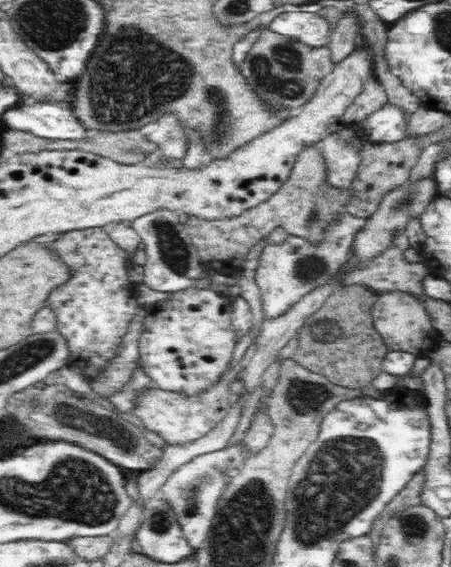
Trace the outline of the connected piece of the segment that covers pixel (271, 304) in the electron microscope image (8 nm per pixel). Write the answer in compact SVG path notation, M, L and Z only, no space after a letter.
M348 212L339 213L338 221L327 230L324 243L313 246L300 236L288 236L283 243L267 241L259 252L254 277L260 289L260 299L265 317L277 317L294 303L297 303L304 293L323 285L341 265L349 261L349 252L354 233L364 224L366 218L357 218Z

